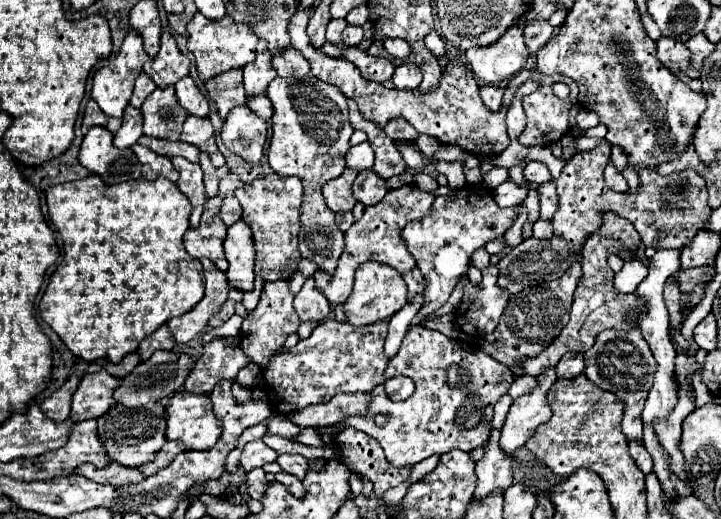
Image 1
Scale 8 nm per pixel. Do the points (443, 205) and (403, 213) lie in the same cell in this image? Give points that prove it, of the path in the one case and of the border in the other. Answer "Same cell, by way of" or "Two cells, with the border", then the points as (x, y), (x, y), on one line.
Two cells, with the border (410, 252), (408, 252), (408, 247), (402, 238), (404, 226), (407, 226), (411, 221), (427, 216), (431, 212), (434, 200), (437, 198)

